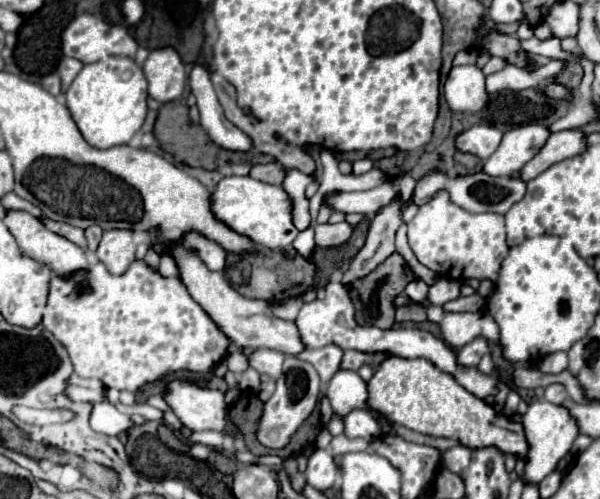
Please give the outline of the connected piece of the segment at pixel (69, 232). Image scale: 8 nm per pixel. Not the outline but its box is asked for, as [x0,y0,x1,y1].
[44,220,88,250]

